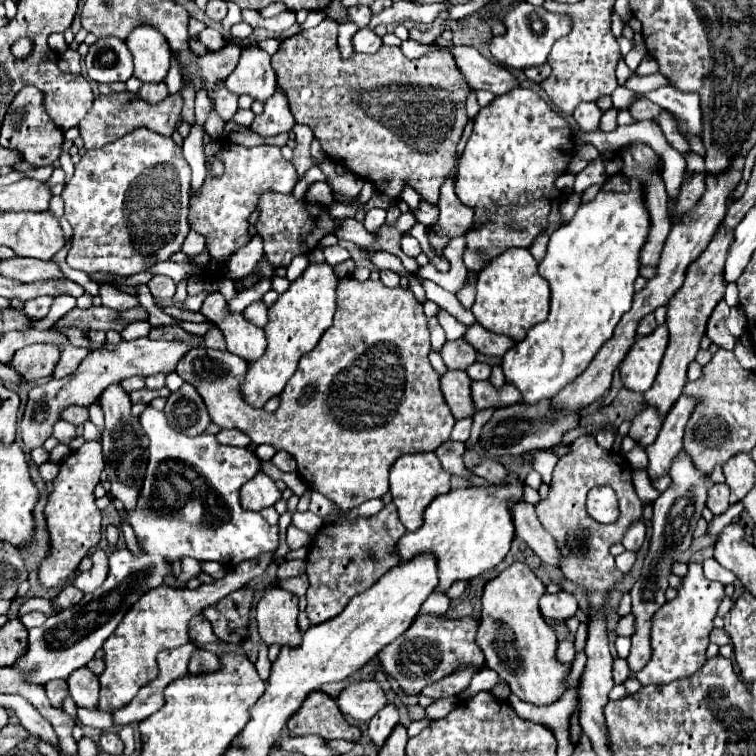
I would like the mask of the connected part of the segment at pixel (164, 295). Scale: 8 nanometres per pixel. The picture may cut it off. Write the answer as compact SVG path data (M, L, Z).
M154 275L148 281L148 287L156 299L170 299L176 291L176 284L166 275Z

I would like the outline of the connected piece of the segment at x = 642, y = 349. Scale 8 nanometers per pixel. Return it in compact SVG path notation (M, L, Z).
M658 325L650 335L636 339L620 367L620 375L626 389L644 393L652 387L666 345L668 345L666 325Z

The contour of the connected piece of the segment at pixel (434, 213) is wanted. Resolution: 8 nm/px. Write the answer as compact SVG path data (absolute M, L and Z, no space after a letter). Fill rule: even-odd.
M422 201L422 203L420 203L420 209L418 209L414 215L416 215L416 219L418 219L420 223L424 223L424 225L434 225L434 223L438 221L438 207Z

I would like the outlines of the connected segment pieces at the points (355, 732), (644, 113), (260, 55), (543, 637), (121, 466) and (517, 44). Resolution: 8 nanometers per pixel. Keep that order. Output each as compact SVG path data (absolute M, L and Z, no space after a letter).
M312 691L306 697L306 703L288 721L288 731L294 737L322 735L322 739L346 741L358 741L362 737L362 731L344 719L336 701L322 691Z
M636 99L630 105L630 113L636 121L644 121L644 119L656 119L660 115L662 107L658 107L656 103L648 101L648 99Z
M250 41L242 47L236 69L226 77L226 89L236 95L246 93L258 101L266 101L276 91L276 73L270 67L270 55L258 41Z
M520 561L512 563L484 585L476 635L476 643L484 651L488 667L510 685L510 691L518 699L534 705L554 703L566 691L562 681L570 669L570 665L556 661L556 633L544 621L538 607L542 595L544 583L532 573L532 569Z
M110 385L100 397L100 405L106 417L102 447L104 447L106 473L110 481L110 493L112 497L120 499L128 511L134 511L134 503L138 503L138 495L140 495L142 479L146 471L146 461L148 461L148 439L146 435L142 435L138 417L132 417L130 397L120 385Z
M520 3L516 9L512 9L506 19L506 35L494 37L490 43L490 51L494 59L510 69L528 69L528 67L540 67L546 63L546 57L550 55L550 49L556 39L566 35L570 31L570 19L568 17L558 17L548 13L544 7L534 7L530 3Z

